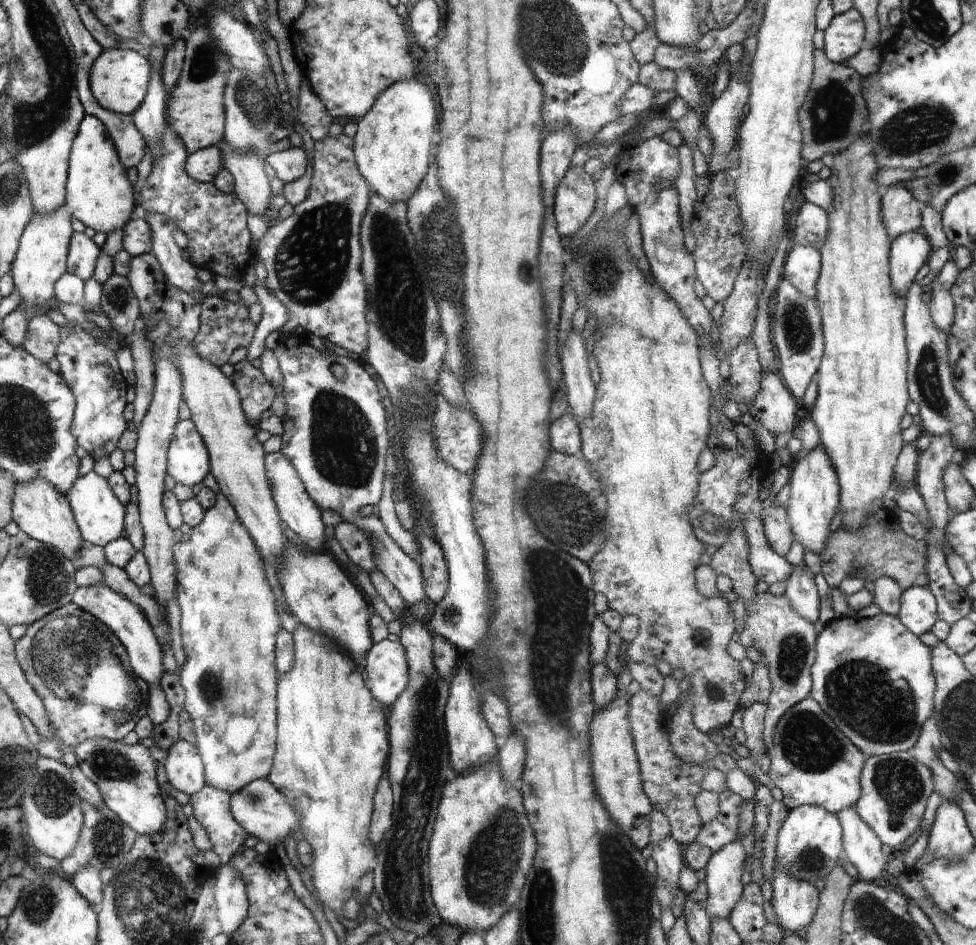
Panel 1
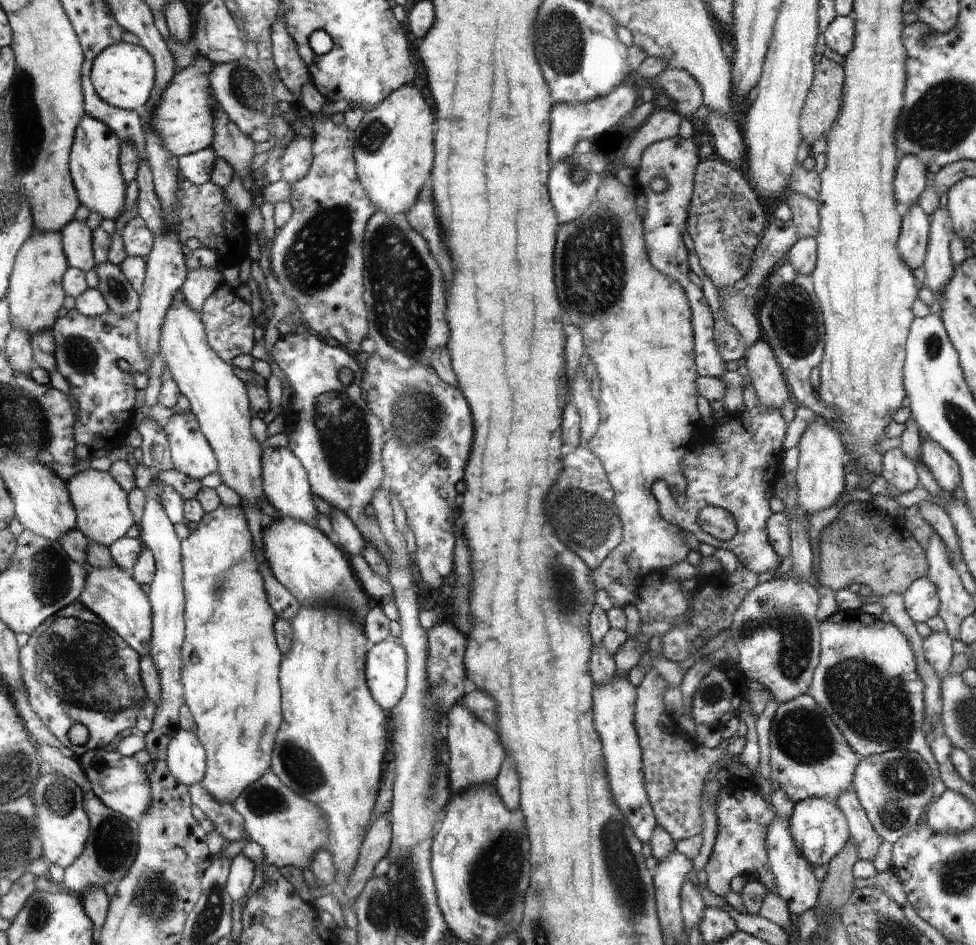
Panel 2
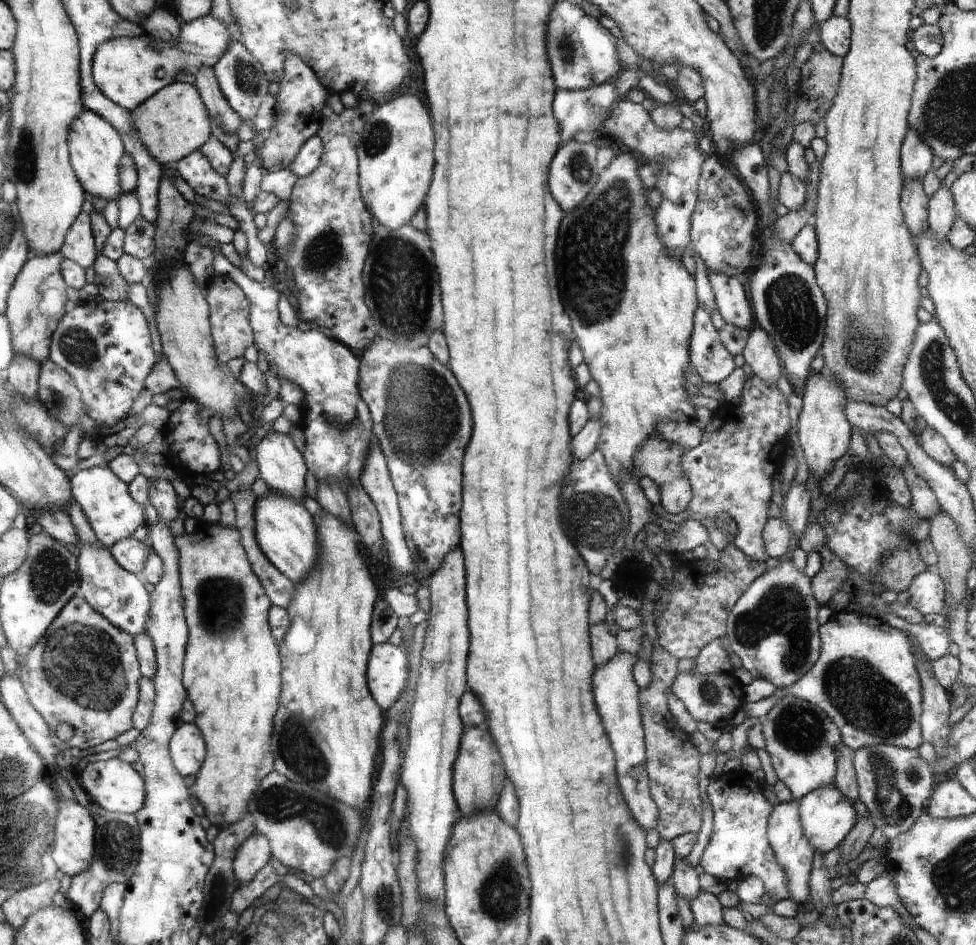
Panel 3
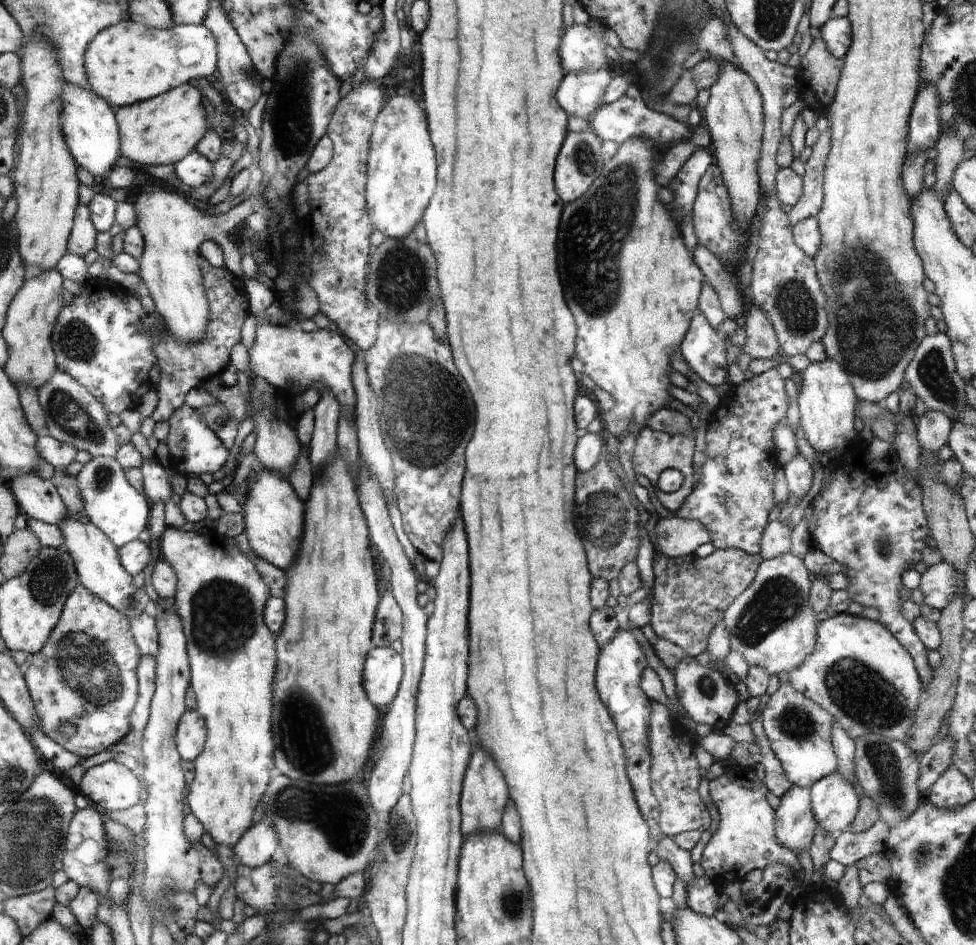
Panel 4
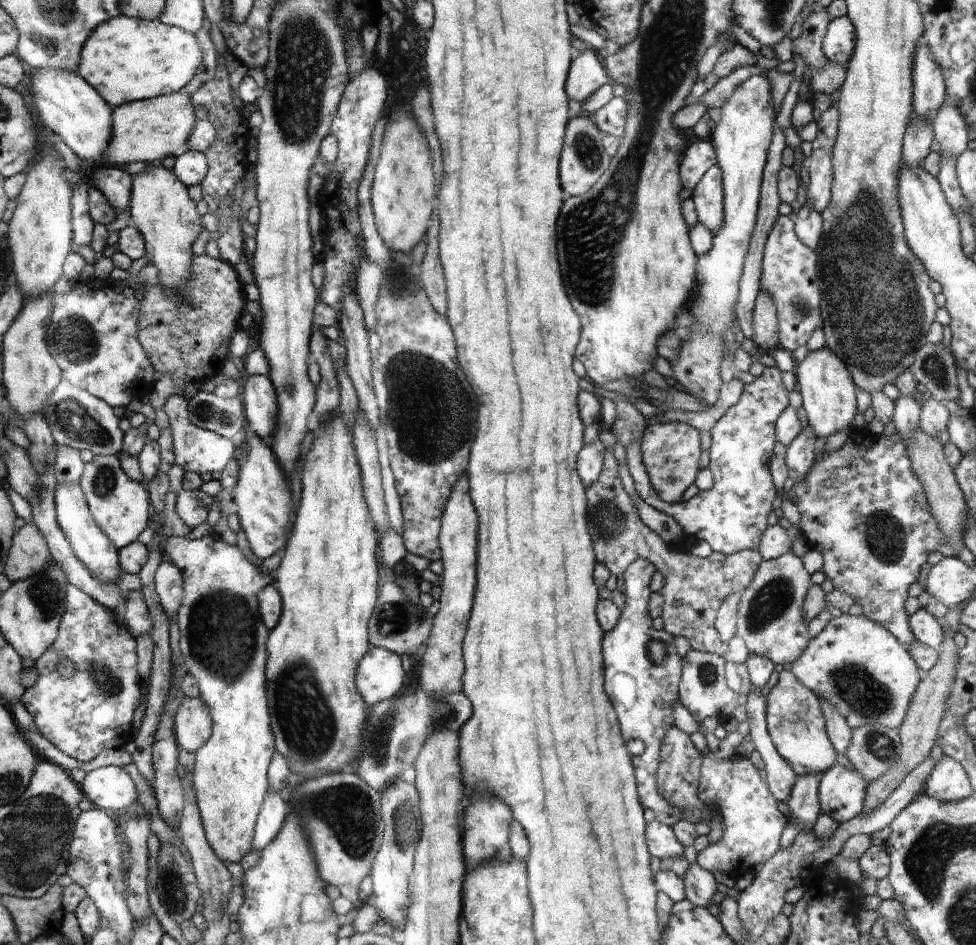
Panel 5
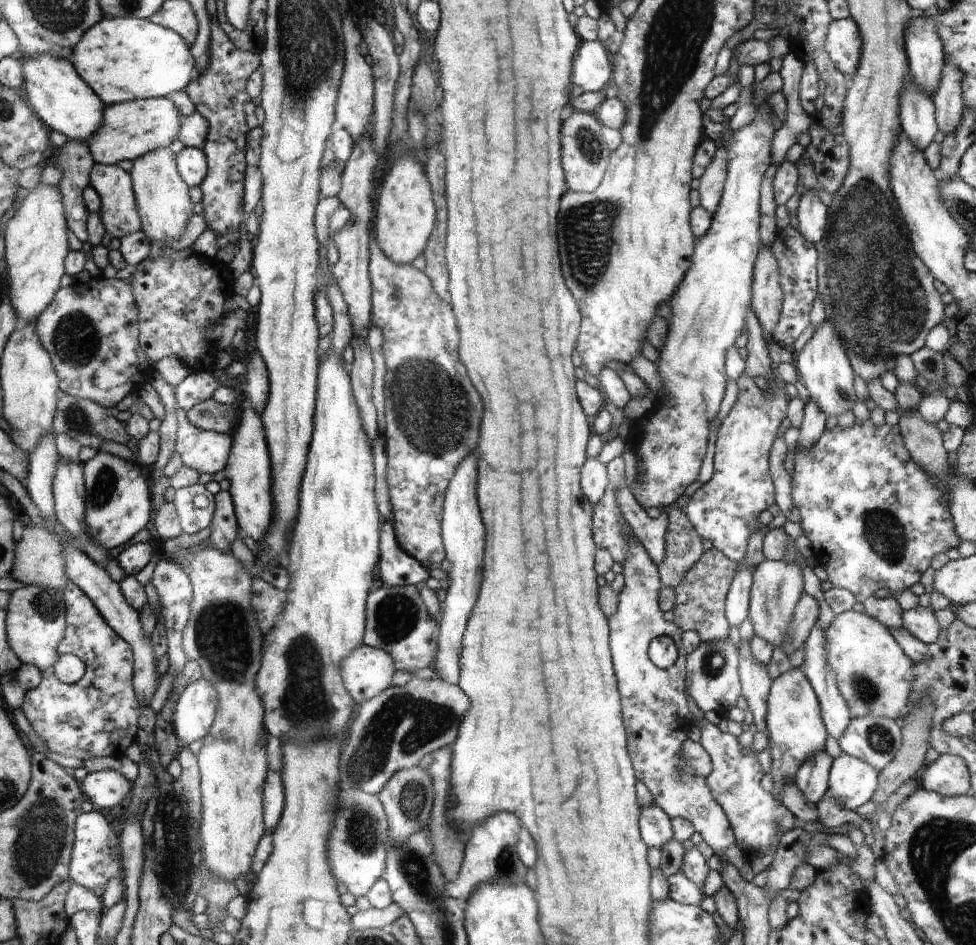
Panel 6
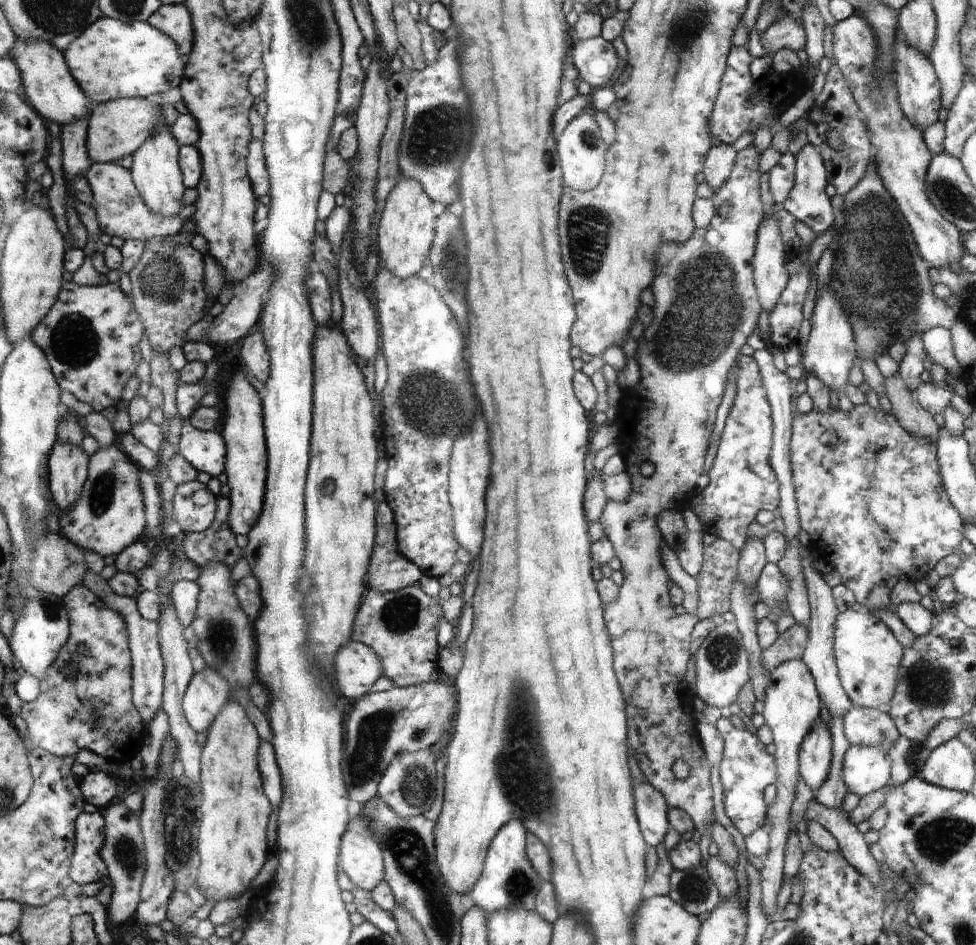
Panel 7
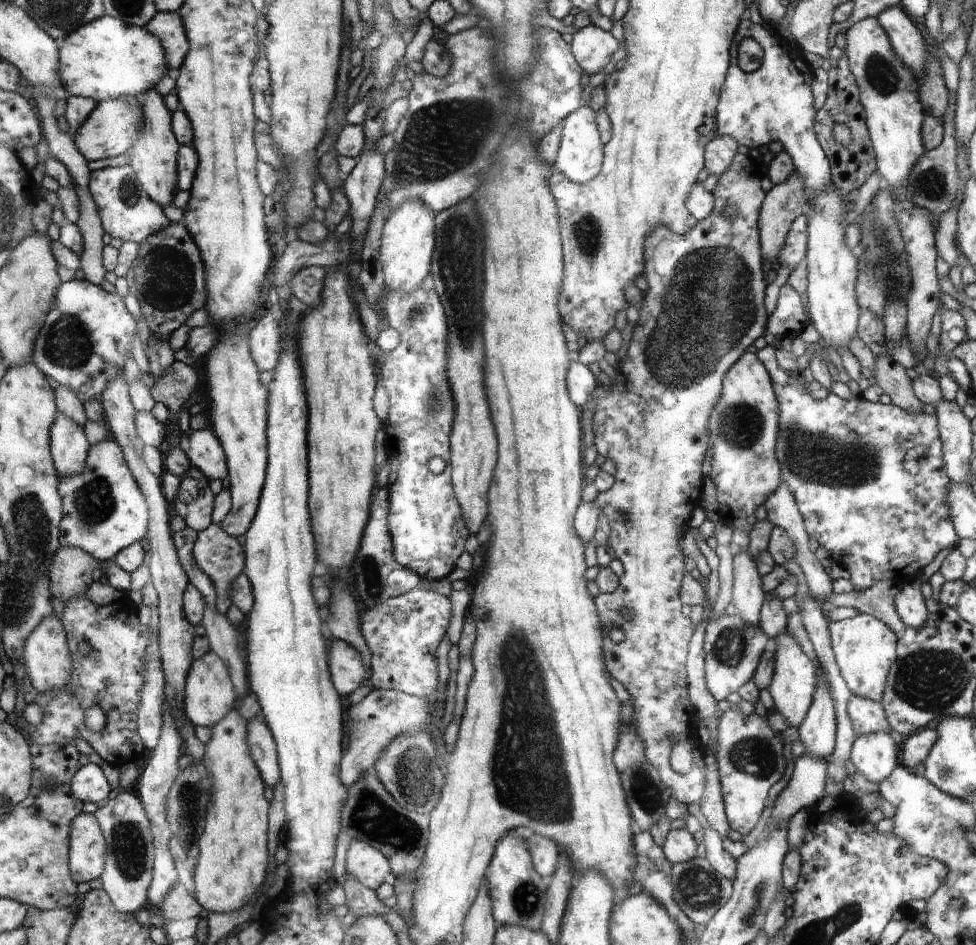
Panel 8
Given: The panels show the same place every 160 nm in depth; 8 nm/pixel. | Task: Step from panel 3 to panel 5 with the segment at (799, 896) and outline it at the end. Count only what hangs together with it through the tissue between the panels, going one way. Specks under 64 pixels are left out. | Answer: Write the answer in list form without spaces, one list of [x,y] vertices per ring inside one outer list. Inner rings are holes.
[[[806,774],[797,778],[790,798],[786,805],[792,811],[792,829],[799,831],[800,829],[813,830],[819,816],[821,816],[820,797],[818,796],[818,788],[820,788],[822,774]]]

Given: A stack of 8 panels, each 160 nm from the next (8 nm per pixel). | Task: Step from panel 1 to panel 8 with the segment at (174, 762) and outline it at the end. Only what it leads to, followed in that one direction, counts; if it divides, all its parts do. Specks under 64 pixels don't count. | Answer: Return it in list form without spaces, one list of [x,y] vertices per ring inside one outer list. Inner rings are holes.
[[[209,651],[202,658],[193,660],[190,671],[186,676],[182,703],[185,708],[185,716],[194,726],[213,727],[221,723],[233,711],[236,699],[234,686],[223,657]]]

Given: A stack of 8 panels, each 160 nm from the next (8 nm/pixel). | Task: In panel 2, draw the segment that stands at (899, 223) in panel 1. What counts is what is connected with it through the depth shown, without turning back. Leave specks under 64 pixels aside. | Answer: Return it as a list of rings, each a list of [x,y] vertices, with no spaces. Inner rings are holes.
[[[904,155],[897,164],[897,174],[893,185],[896,189],[898,208],[907,211],[914,203],[918,203],[922,191],[927,185],[926,166],[914,155]]]

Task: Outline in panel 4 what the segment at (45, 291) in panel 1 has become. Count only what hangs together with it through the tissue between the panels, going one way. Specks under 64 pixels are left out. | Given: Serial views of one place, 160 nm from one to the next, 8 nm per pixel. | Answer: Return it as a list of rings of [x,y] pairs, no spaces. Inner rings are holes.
[[[56,268],[42,270],[37,276],[25,280],[9,304],[8,318],[5,319],[5,328],[1,332],[8,349],[8,358],[3,368],[16,388],[18,385],[26,385],[38,390],[58,371],[50,335],[60,309],[66,303],[62,297],[63,279]]]

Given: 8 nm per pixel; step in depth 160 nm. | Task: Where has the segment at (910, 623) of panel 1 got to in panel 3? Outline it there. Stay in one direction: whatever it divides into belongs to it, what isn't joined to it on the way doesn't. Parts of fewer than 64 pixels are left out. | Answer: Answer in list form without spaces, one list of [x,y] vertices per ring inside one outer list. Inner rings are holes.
[[[936,569],[921,572],[908,587],[912,604],[920,614],[942,613],[945,608],[945,584]]]

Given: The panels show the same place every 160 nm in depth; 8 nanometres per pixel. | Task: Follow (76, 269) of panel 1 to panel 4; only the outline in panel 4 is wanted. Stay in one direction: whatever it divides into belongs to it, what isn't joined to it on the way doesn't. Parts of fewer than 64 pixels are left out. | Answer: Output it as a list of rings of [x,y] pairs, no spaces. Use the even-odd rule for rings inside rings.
[[[82,203],[77,208],[76,222],[73,223],[72,234],[69,236],[68,253],[84,258],[95,248],[98,232],[91,221],[89,208]]]

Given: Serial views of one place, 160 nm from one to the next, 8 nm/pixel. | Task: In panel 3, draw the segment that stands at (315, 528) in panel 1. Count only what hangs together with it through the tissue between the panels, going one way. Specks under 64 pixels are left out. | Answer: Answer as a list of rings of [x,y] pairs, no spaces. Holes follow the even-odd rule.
[[[271,428],[255,450],[258,478],[279,495],[300,498],[308,470],[290,435]]]

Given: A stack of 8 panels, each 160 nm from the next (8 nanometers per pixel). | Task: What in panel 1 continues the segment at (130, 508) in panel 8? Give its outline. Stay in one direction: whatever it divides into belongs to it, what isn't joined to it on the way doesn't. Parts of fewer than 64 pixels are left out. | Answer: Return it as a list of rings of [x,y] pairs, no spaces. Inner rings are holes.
[[[94,469],[79,477],[73,488],[65,494],[72,505],[77,524],[80,526],[84,540],[92,544],[106,546],[109,542],[122,536],[124,532],[124,512],[122,501],[107,480],[107,475],[98,475]]]

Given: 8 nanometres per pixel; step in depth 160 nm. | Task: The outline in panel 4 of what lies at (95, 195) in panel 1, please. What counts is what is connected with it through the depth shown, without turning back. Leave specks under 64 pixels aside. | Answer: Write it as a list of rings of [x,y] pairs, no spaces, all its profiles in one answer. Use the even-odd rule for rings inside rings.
[[[65,84],[62,100],[62,128],[78,166],[88,170],[94,177],[108,178],[113,168],[122,162],[120,128],[115,109],[94,91],[78,88],[73,84]]]

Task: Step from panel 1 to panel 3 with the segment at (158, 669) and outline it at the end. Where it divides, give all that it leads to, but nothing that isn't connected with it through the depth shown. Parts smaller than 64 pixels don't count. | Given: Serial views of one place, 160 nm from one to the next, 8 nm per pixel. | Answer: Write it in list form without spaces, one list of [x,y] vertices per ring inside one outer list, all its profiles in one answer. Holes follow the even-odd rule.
[[[80,545],[77,556],[81,571],[78,596],[93,606],[113,625],[129,632],[134,638],[146,630],[151,612],[151,600],[144,584],[134,573],[128,572],[117,563],[117,559],[106,547]]]

